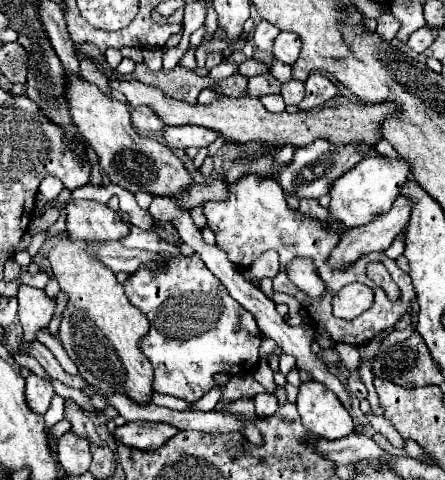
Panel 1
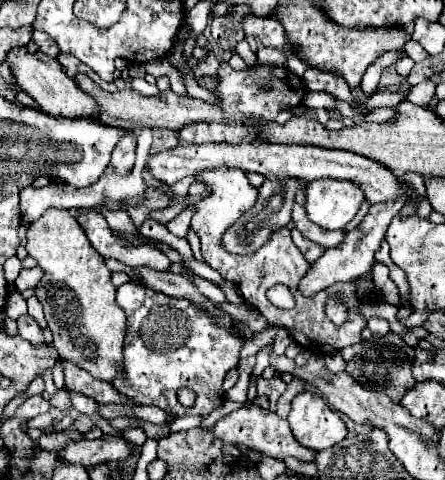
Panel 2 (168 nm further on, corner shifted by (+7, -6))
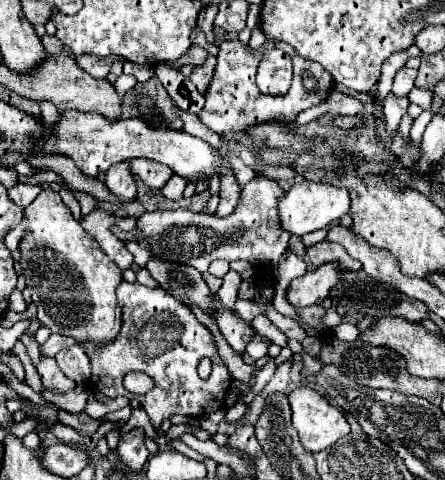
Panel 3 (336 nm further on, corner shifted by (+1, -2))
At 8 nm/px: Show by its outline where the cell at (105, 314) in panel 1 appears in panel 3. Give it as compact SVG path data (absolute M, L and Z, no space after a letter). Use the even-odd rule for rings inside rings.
M43 190L25 208L25 216L31 226L19 244L21 266L31 298L37 304L39 322L55 334L75 338L77 344L93 342L95 346L105 346L113 342L123 324L121 306L115 298L123 272L107 258L97 240L83 230L79 220L73 218L57 192Z

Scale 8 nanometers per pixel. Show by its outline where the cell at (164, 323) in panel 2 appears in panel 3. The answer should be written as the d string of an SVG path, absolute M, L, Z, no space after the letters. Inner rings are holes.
M121 282L117 288L117 302L123 308L123 328L115 342L95 348L87 342L83 348L91 360L93 376L89 390L101 392L109 398L127 396L137 398L149 414L153 426L159 426L163 418L173 414L185 414L189 418L207 416L223 406L225 392L231 386L231 374L221 362L213 334L203 326L195 314L163 288L147 288L139 282ZM201 358L209 358L213 364L207 380L197 376L197 364ZM129 370L147 372L155 380L155 388L145 396L135 396L123 388L123 376Z

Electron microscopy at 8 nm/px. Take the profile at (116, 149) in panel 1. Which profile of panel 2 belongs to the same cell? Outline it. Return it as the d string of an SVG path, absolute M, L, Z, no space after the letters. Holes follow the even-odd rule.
M25 46L21 48L11 48L5 56L5 62L9 64L17 86L27 92L39 106L41 110L53 114L53 116L65 116L65 118L77 118L77 116L91 116L93 112L93 100L89 98L89 94L81 94L81 90L77 90L77 84L73 82L73 78L69 78L59 62L43 52L37 54L29 54Z

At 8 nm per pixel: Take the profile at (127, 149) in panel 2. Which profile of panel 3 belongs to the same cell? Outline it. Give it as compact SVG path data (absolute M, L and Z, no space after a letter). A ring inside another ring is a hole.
M119 162L115 166L111 166L111 170L107 170L107 180L105 186L119 198L123 198L125 202L131 202L137 194L137 186L135 186L135 176L131 176L131 168L127 162Z

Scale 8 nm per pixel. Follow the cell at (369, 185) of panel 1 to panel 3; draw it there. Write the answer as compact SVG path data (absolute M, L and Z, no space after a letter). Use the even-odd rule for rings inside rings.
M301 182L295 184L279 202L279 218L281 218L281 226L285 230L289 230L291 234L303 236L307 232L319 230L319 228L327 228L331 224L337 224L341 216L345 216L351 208L351 196L347 188L339 188L333 184L325 184L325 182Z

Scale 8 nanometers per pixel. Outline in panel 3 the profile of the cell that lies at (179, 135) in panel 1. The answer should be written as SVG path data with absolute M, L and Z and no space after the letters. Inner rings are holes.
M225 40L221 44L219 54L217 54L217 66L213 72L213 80L205 92L205 106L199 112L199 120L207 128L211 128L213 132L217 132L221 136L233 136L239 132L247 132L251 126L259 126L259 124L267 124L267 122L279 122L279 124L293 122L299 112L323 102L327 98L327 92L331 90L331 86L333 86L331 74L327 74L321 64L315 64L311 60L301 58L289 44L277 46L277 42L269 40L259 50L249 52L249 48L245 44L241 44L239 40ZM273 48L287 52L293 60L293 84L291 84L289 92L281 94L281 96L267 96L267 94L259 92L259 88L255 84L257 66L263 60L263 52L273 50ZM305 72L309 72L317 80L317 90L305 88L305 84L303 84Z

